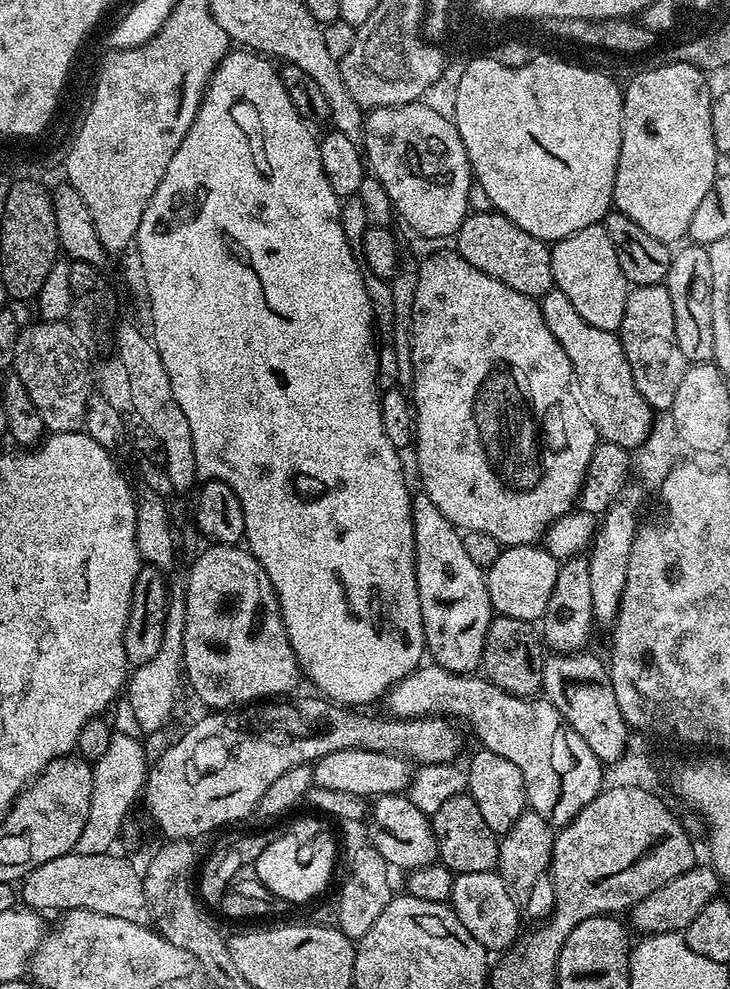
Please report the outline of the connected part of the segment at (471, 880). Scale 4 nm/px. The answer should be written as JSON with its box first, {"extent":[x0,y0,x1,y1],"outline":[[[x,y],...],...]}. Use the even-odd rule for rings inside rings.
{"extent":[450,871,522,954],"outline":[[[498,871],[490,872],[461,872],[452,881],[452,898],[450,907],[456,913],[458,922],[462,922],[462,926],[466,926],[466,930],[470,930],[470,934],[474,934],[474,938],[478,938],[478,942],[489,953],[500,954],[512,947],[516,943],[517,936],[521,935],[520,913],[522,908],[517,903],[511,889],[508,888],[507,882],[500,877]]]}

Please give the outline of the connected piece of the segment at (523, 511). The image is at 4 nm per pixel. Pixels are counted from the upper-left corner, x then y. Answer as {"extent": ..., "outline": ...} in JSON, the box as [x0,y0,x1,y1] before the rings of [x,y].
{"extent":[410,250,598,546],"outline":[[[454,250],[436,252],[433,256],[426,257],[420,264],[420,277],[416,280],[416,293],[412,296],[412,388],[410,387],[410,399],[416,413],[414,453],[416,452],[416,468],[420,471],[420,484],[424,487],[421,488],[423,495],[428,496],[430,502],[434,502],[434,506],[438,506],[438,510],[442,510],[442,514],[446,514],[449,522],[456,525],[457,528],[464,532],[490,534],[490,538],[497,540],[501,546],[536,544],[543,537],[544,533],[548,531],[548,525],[553,524],[559,516],[564,516],[566,513],[573,511],[574,505],[579,501],[580,491],[584,485],[586,472],[590,466],[590,458],[596,449],[598,437],[596,428],[586,418],[584,411],[580,409],[580,402],[574,391],[570,358],[566,358],[566,350],[562,350],[562,346],[558,346],[558,338],[554,338],[554,334],[550,334],[550,326],[546,326],[546,318],[542,318],[542,310],[539,303],[533,297],[526,294],[518,294],[518,290],[510,290],[510,286],[498,282],[492,276],[482,274],[474,266],[470,266],[470,262],[466,262],[466,258],[462,258]]]}

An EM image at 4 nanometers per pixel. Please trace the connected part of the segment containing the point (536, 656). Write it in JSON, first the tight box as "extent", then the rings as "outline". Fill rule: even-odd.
{"extent":[482,614,546,697],"outline":[[[499,614],[493,615],[490,626],[486,630],[486,646],[482,650],[482,672],[489,682],[498,686],[503,692],[509,692],[512,696],[535,697],[543,686],[545,657],[546,647],[541,633],[529,621]]]}

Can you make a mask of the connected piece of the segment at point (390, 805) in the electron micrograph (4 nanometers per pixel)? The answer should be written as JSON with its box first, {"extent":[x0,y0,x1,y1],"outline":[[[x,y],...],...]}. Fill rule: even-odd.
{"extent":[366,792,437,870],"outline":[[[391,792],[371,801],[366,817],[371,847],[377,848],[393,869],[411,870],[437,863],[436,835],[432,829],[429,813],[418,810],[407,795]]]}

